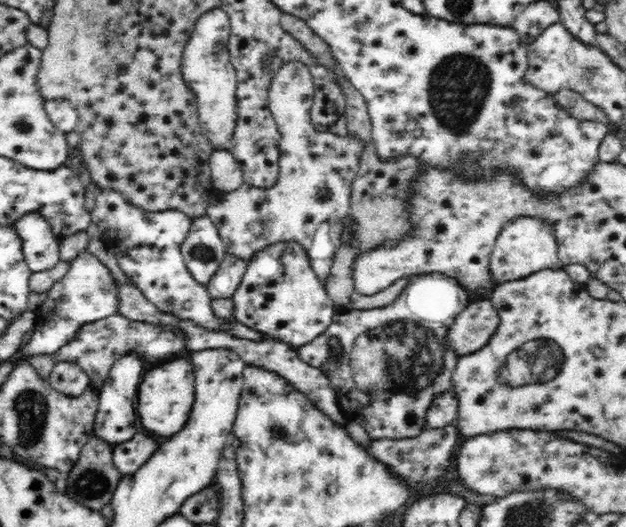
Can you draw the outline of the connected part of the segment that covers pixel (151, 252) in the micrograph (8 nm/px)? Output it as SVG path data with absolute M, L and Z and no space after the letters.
M103 190L96 197L92 208L92 223L102 232L102 239L118 259L124 275L130 277L144 296L162 312L176 315L179 319L194 321L209 330L225 331L241 339L259 340L259 332L233 321L223 324L211 310L211 299L206 285L199 284L188 271L182 243L192 225L192 218L177 210L147 212L127 202L119 192Z

